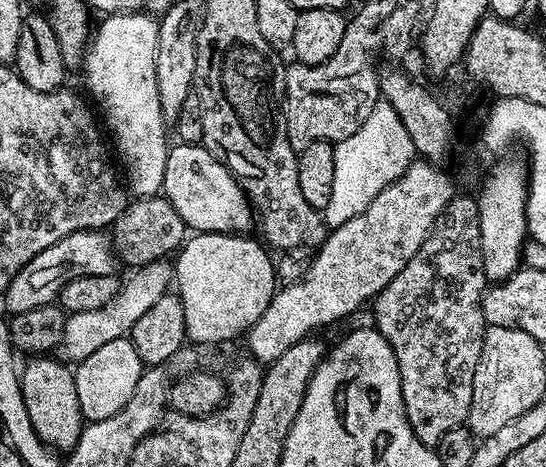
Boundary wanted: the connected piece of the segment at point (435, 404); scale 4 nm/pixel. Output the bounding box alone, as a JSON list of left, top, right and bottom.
[373,194,489,445]

